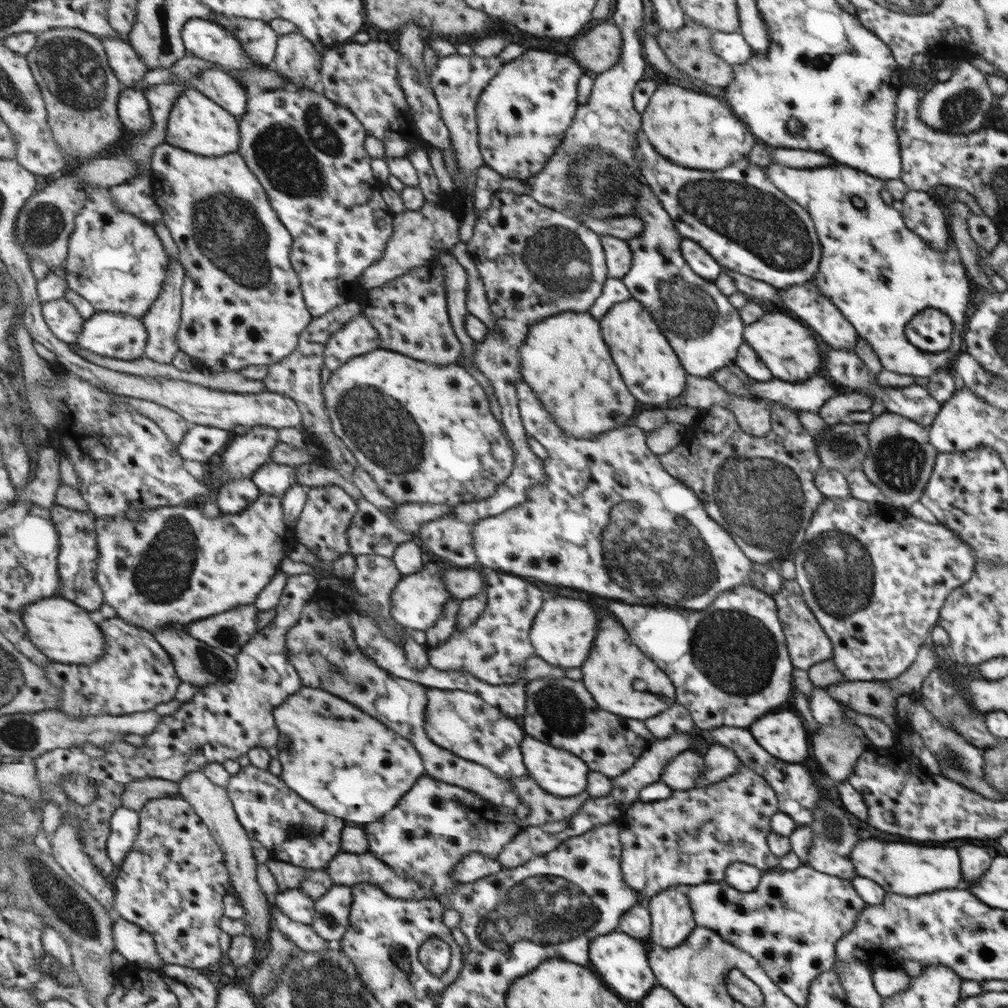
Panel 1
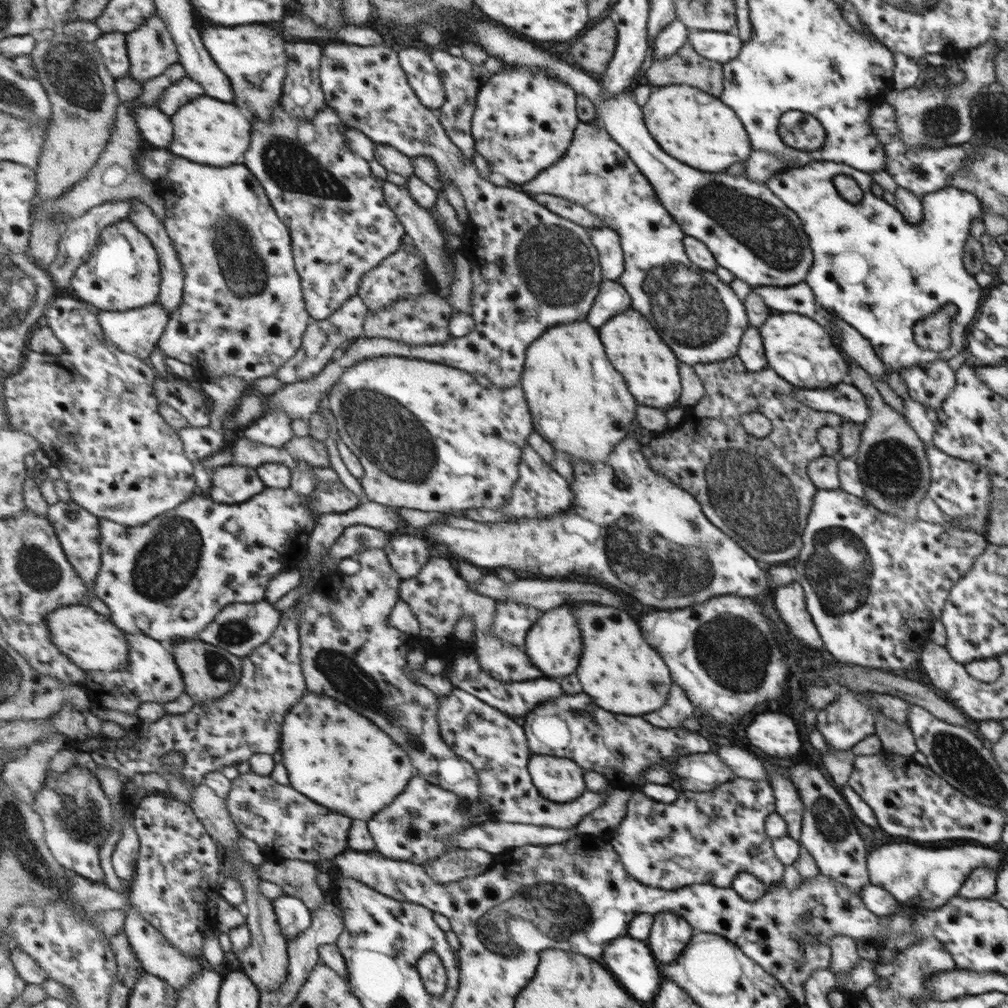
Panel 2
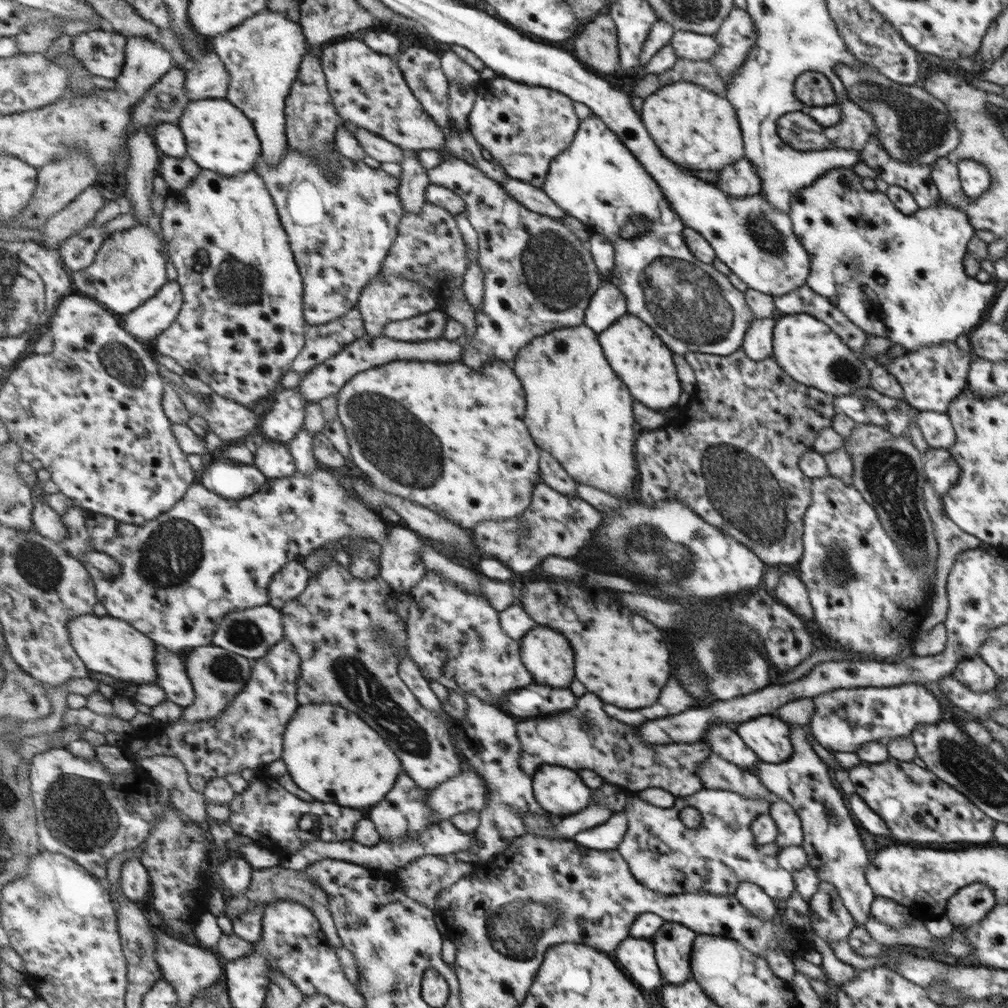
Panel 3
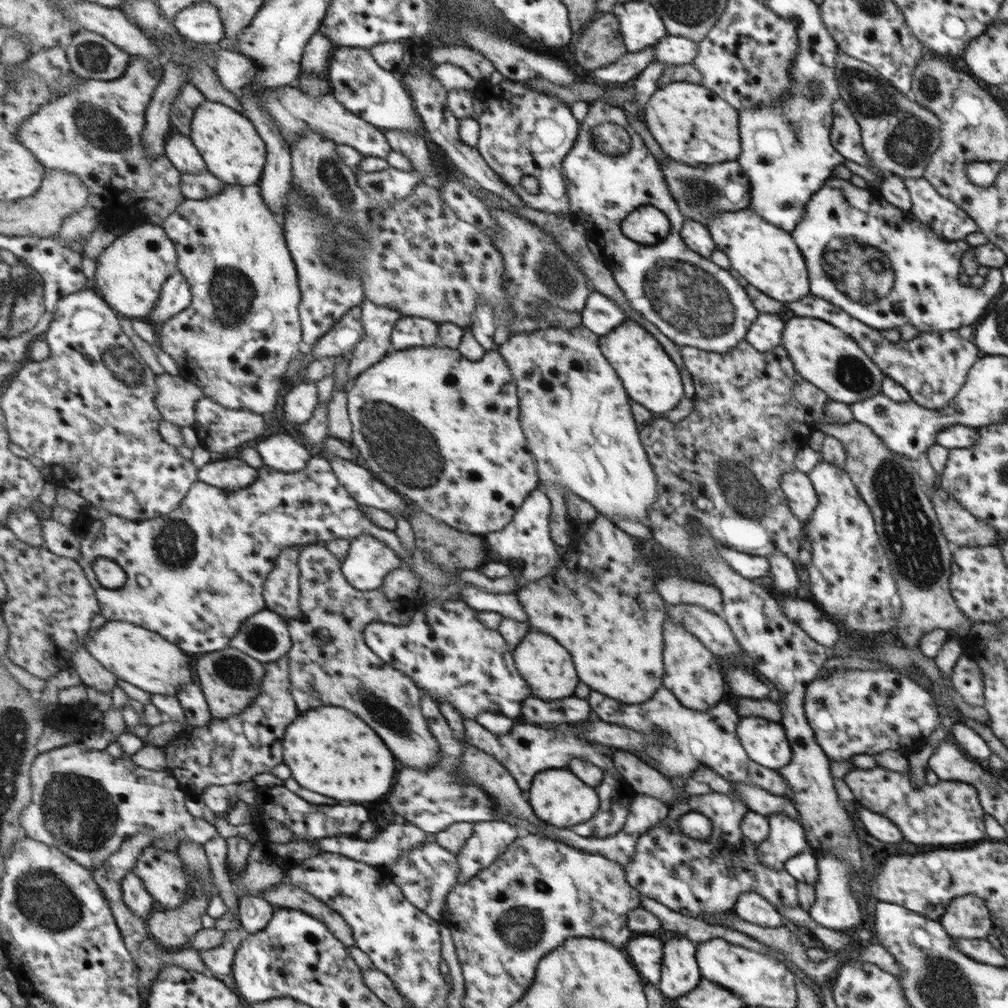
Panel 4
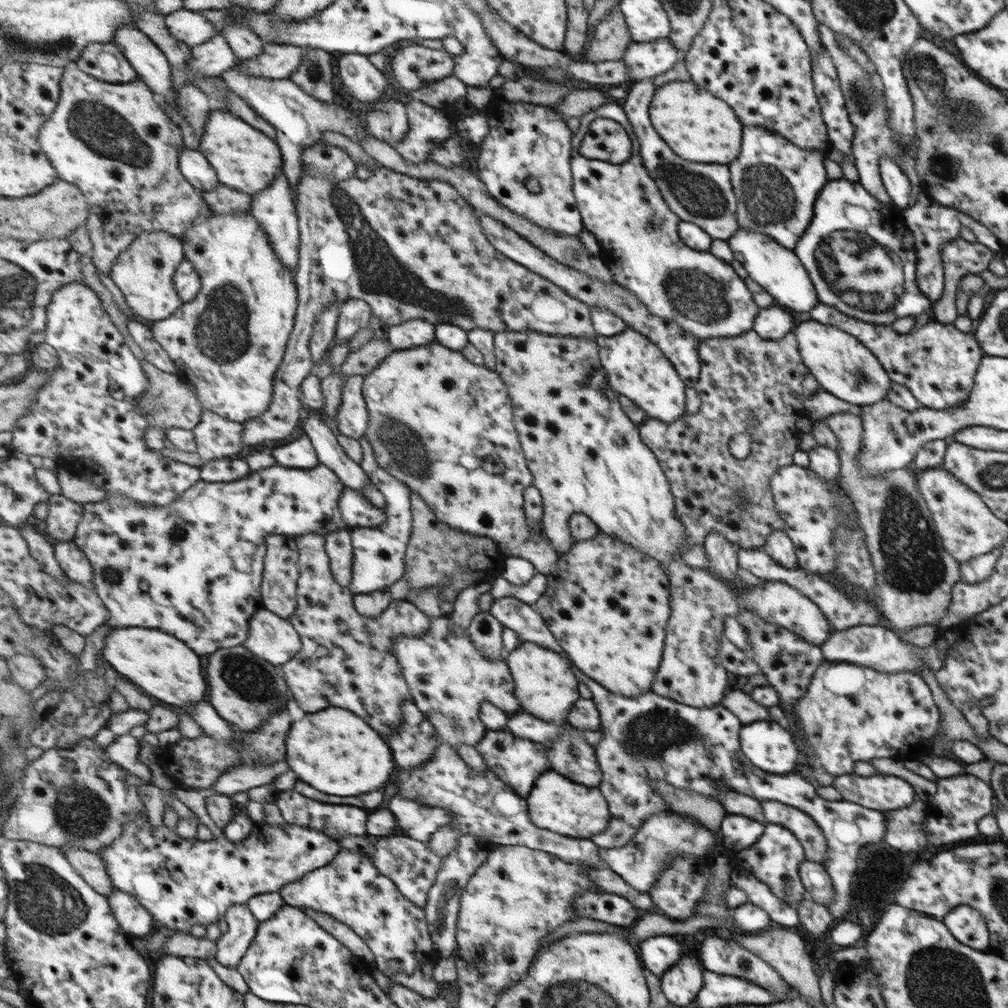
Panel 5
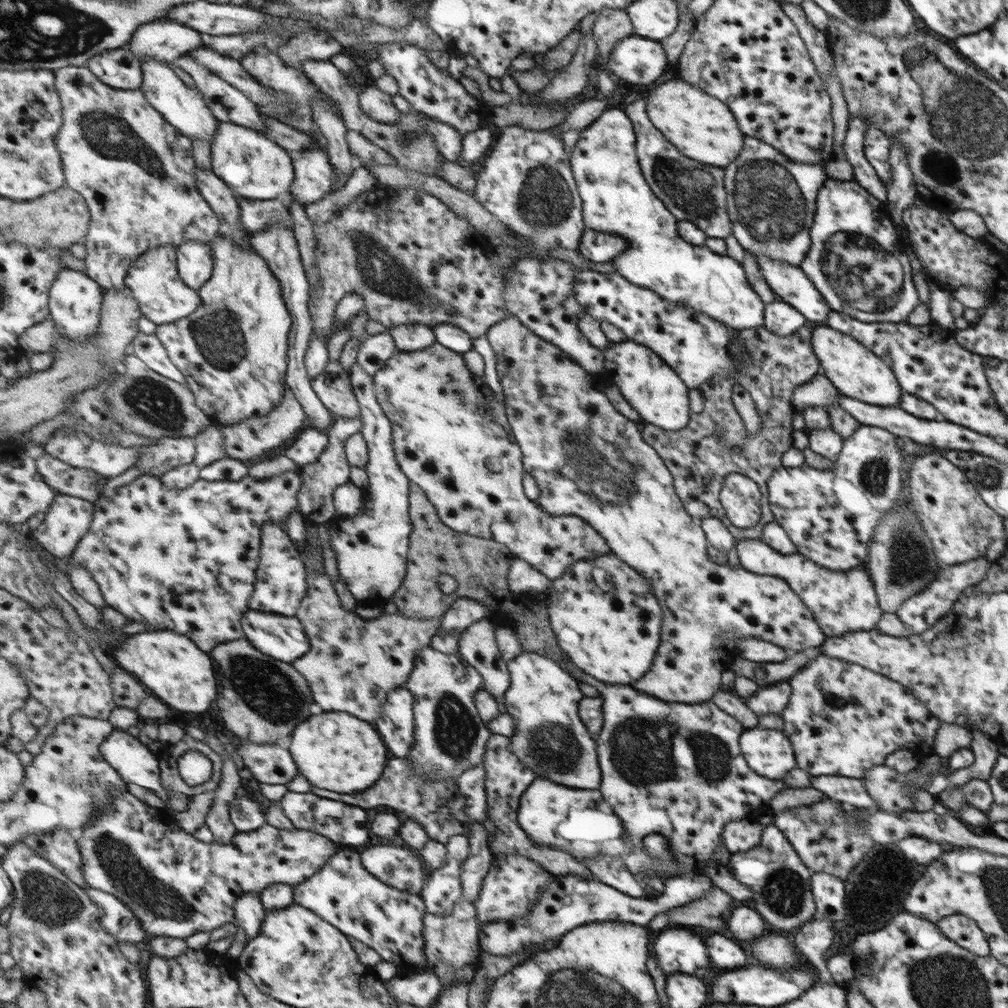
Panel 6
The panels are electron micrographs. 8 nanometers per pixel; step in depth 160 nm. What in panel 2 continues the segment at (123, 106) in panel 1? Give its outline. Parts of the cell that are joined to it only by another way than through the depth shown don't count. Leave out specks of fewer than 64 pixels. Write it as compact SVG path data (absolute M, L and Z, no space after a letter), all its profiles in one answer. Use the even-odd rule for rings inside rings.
M140 104L134 115L142 136L159 149L169 149L174 139L174 124L171 117L159 106Z

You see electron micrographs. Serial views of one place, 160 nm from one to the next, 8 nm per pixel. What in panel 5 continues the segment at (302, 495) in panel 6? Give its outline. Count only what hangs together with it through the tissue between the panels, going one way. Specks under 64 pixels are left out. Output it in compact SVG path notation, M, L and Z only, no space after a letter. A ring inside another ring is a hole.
M365 375L348 377L344 386L342 403L337 408L334 428L345 436L363 438L368 429L369 411L363 394Z

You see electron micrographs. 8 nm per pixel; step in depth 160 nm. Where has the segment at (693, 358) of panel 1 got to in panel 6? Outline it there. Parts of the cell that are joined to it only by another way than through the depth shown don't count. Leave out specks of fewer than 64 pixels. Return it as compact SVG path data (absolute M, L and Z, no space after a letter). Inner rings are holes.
M612 106L603 110L603 112L599 115L599 118L595 120L591 126L588 126L585 128L585 130L580 132L577 146L575 146L573 152L571 152L574 178L578 184L579 196L581 196L583 200L586 229L592 229L597 232L611 234L611 236L619 236L619 238L623 238L623 240L627 240L628 242L628 246L625 247L625 250L619 256L616 256L613 260L611 260L612 265L616 269L615 272L619 273L621 276L626 277L626 279L630 281L631 284L636 284L640 287L651 289L653 292L656 292L659 297L662 297L663 300L667 300L667 302L671 302L671 304L685 306L687 308L691 308L691 310L702 312L710 319L719 321L721 324L724 324L727 327L731 327L736 331L753 330L754 328L761 327L765 322L765 305L760 302L757 294L755 294L753 289L750 288L750 284L745 278L744 270L742 269L740 263L733 260L733 258L726 254L720 255L719 253L711 252L711 249L708 249L704 244L701 246L692 245L686 241L683 241L682 238L678 236L678 220L672 213L663 207L661 200L657 199L655 195L653 195L653 192L651 192L649 186L647 186L647 183L645 183L645 180L643 179L639 169L638 158L635 158L636 152L637 135L634 132L633 122L630 120L630 117L626 115L626 113L621 112L621 110L617 110L617 107Z

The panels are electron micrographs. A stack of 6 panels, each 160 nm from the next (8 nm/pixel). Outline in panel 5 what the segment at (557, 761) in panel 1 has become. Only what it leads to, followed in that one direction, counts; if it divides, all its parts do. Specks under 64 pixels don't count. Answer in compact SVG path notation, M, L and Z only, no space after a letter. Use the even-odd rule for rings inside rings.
M556 770L543 772L536 781L534 791L526 798L529 816L539 827L546 828L573 838L596 838L596 835L606 830L610 822L609 806L598 787L587 787L568 780Z

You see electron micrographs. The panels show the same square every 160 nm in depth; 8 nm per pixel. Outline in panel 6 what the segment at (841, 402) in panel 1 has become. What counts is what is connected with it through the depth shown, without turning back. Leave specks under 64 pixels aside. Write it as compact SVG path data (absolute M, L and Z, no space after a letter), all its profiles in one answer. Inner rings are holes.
M763 326L753 330L738 331L730 342L729 352L736 362L736 368L742 369L733 377L715 375L697 388L705 401L701 412L693 413L691 416L691 424L679 431L662 430L652 424L645 424L643 427L643 440L647 440L647 445L655 449L671 473L675 494L685 512L700 520L707 517L722 520L737 542L743 539L761 538L762 528L767 523L774 522L774 515L769 507L767 484L774 471L781 467L781 455L791 448L793 408L789 404L789 398L792 398L795 388L809 383L821 371L818 357L814 355L813 345L810 343L811 333L812 331L804 326L787 336L779 336ZM734 384L745 388L754 402L760 422L760 428L754 434L745 433L743 421L731 403L731 388ZM693 424L695 424L695 436L693 436ZM714 434L719 434L721 437L715 437ZM731 446L739 447L739 452L731 450ZM693 448L699 460L709 468L709 474L679 472L679 466L689 470ZM735 473L750 477L758 484L762 495L761 518L753 527L736 528L726 517L726 511L721 505L720 493L723 479Z

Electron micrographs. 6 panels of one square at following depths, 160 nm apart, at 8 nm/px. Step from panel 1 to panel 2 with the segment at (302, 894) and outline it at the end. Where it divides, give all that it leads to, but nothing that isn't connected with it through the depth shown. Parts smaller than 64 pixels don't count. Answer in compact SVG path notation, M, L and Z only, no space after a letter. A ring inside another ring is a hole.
M287 894L274 899L274 911L278 913L286 939L301 937L312 925L314 913L299 897Z

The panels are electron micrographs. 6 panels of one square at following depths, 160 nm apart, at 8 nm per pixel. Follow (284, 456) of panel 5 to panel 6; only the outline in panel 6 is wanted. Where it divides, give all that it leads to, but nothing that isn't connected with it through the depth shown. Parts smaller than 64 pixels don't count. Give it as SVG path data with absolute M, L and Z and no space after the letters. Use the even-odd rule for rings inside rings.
M307 425L282 454L297 462L302 468L305 465L317 463L327 451L329 444L329 436L323 431Z

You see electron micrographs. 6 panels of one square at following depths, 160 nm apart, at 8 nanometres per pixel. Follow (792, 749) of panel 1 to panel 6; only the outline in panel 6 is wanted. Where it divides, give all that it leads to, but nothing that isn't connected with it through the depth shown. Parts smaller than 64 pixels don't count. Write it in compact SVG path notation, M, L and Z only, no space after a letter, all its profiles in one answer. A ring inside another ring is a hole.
M751 727L739 736L738 743L747 766L759 776L781 780L786 772L795 768L792 744L780 730Z

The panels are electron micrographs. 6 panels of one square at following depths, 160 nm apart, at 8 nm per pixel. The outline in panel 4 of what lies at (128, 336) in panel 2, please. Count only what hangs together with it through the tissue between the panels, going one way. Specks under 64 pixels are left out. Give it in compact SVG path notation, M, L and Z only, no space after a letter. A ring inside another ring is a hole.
M178 270L163 285L162 296L157 304L157 309L151 313L151 317L147 317L145 320L156 327L161 326L181 312L186 311L191 305L193 296L190 281Z

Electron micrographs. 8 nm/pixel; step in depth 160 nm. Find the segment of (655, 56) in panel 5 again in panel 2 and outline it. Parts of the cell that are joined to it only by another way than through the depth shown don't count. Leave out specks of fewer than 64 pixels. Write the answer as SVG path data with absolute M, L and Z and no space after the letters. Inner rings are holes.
M689 30L686 36L688 43L705 59L723 64L737 56L742 42L732 32L713 32Z

